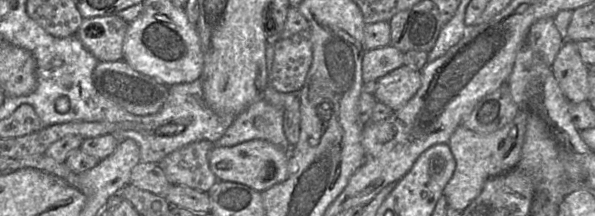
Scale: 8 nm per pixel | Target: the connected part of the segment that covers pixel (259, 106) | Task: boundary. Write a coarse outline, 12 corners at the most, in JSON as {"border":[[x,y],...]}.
{"border":[[252,104],[213,147],[267,140],[287,153],[285,108]]}

